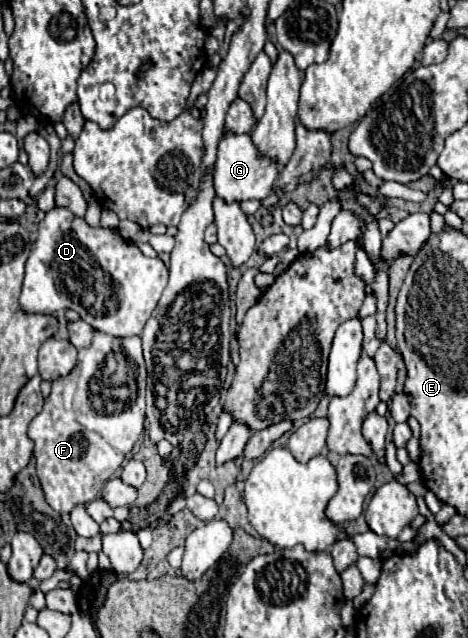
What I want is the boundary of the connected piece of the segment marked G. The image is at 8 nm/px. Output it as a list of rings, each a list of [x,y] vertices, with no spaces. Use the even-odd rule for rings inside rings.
[[[224,133],[218,145],[218,159],[214,163],[214,189],[226,203],[240,203],[248,199],[266,199],[276,179],[276,167],[270,159],[260,159],[250,135],[228,135]]]

